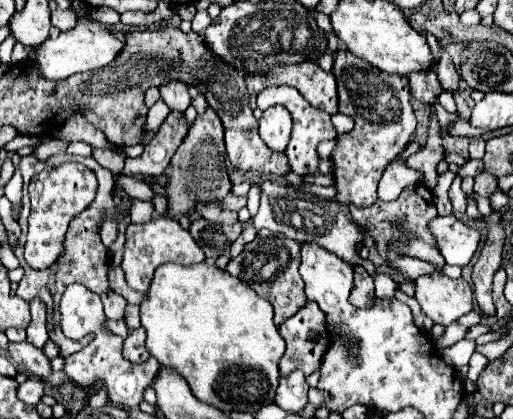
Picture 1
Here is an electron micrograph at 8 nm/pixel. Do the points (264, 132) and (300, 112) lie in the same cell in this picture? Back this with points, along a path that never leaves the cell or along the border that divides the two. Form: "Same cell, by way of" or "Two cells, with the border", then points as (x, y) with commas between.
Two cells, with the border (264, 111), (268, 107), (276, 105), (281, 105), (289, 110), (292, 118), (292, 131), (285, 153)

